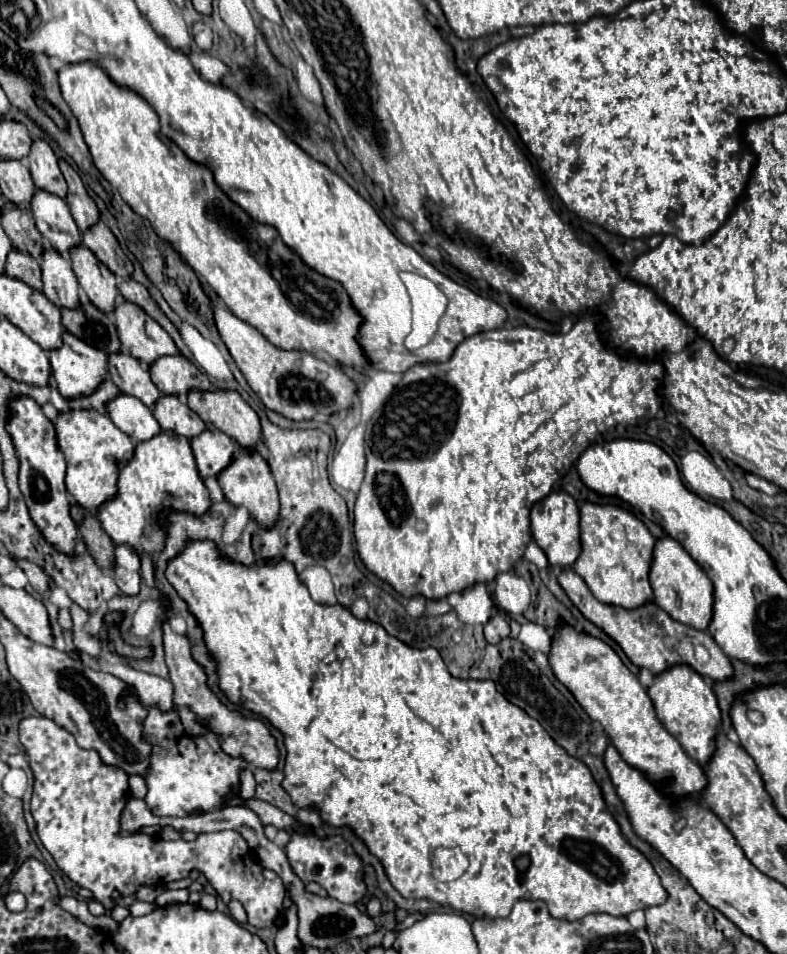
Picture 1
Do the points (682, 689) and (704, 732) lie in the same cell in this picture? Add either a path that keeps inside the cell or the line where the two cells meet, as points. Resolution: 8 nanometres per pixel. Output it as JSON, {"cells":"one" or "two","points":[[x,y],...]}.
{"cells":"one","points":[[704,729]]}

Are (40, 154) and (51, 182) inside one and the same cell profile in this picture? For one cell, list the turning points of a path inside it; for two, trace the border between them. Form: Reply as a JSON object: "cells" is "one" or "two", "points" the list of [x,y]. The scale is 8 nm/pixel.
{"cells":"one","points":[[45,171]]}

